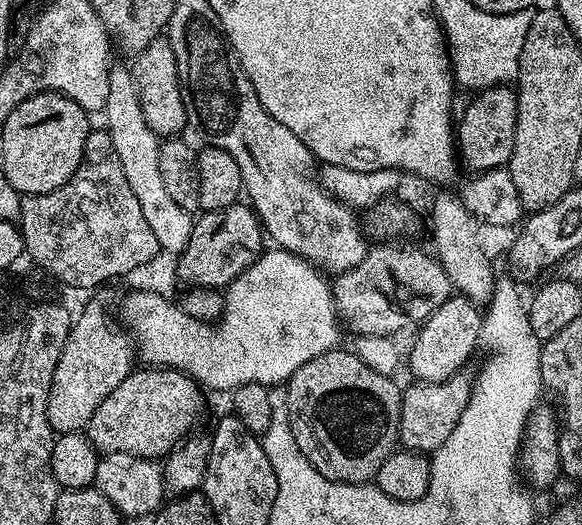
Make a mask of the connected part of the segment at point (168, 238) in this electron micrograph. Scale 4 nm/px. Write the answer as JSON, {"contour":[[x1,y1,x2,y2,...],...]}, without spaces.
{"contour":[[116,63,108,70,108,78,110,79,110,95,106,95,106,107,102,113,103,116,108,116,106,128,114,143,114,151,118,151,118,159,122,159,122,172,126,174,126,180,129,181,130,188,134,191,138,204,142,207,142,215,146,218,146,224,150,227,150,231,154,231,154,239,158,239,161,250,165,254,168,252,178,255,190,243,193,214,182,211,182,207,178,207,178,203,174,203,173,197,166,192,166,186,162,183,162,171,158,167,161,138,156,136,150,123,146,123,146,115,142,115,140,92,136,86,133,70,131,68,123,69,120,63]]}

